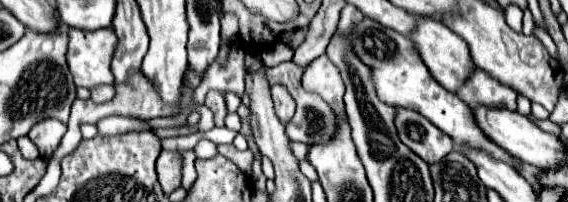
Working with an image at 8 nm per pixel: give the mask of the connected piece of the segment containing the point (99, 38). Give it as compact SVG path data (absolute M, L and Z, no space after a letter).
M70 28L68 32L68 66L74 76L76 86L84 86L88 90L112 84L110 60L116 50L116 34L112 28L84 32L78 28Z

